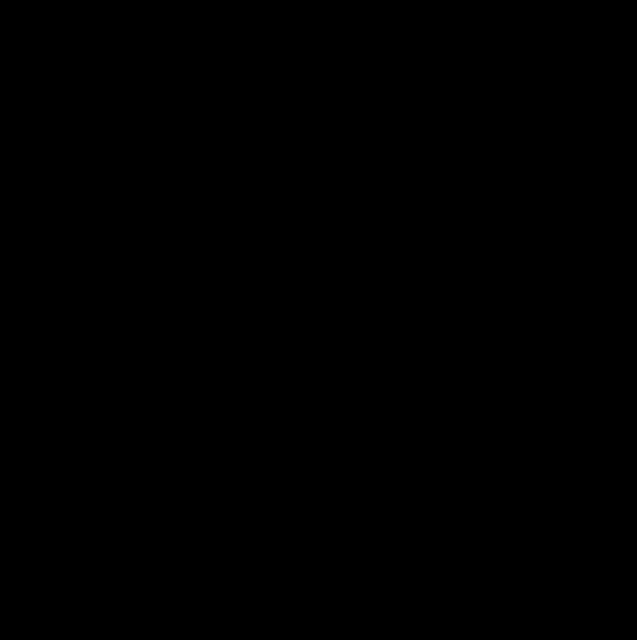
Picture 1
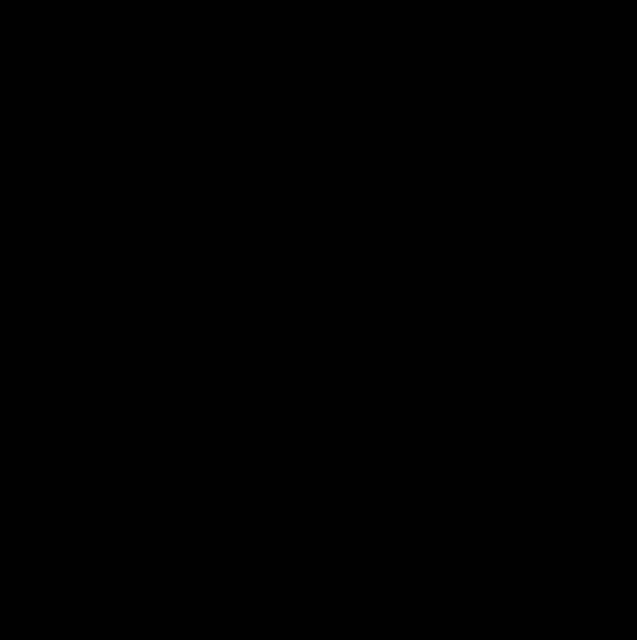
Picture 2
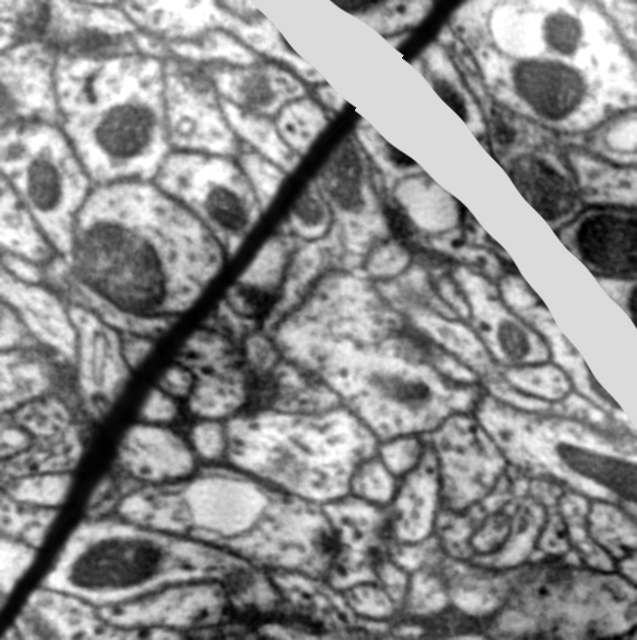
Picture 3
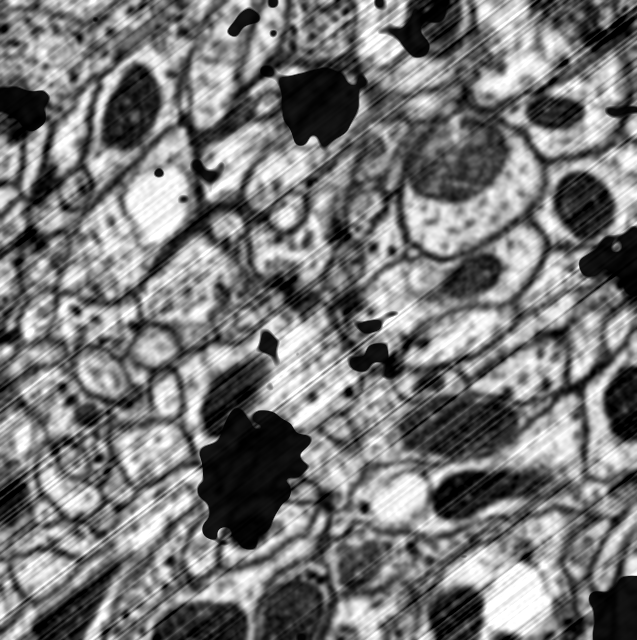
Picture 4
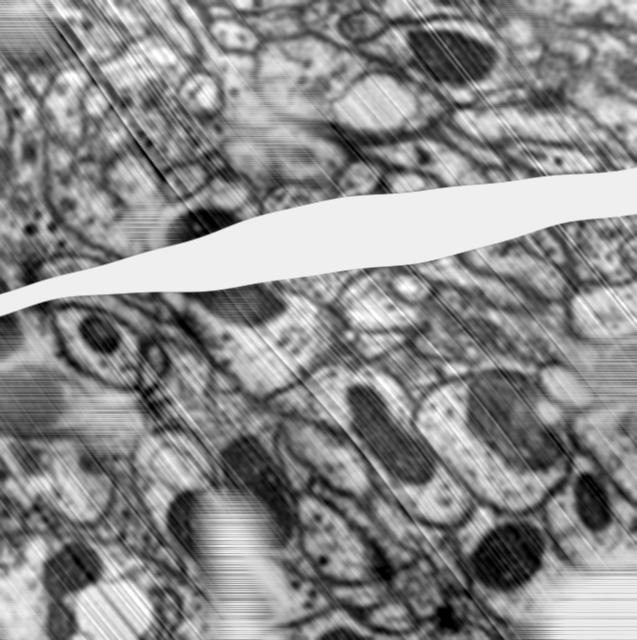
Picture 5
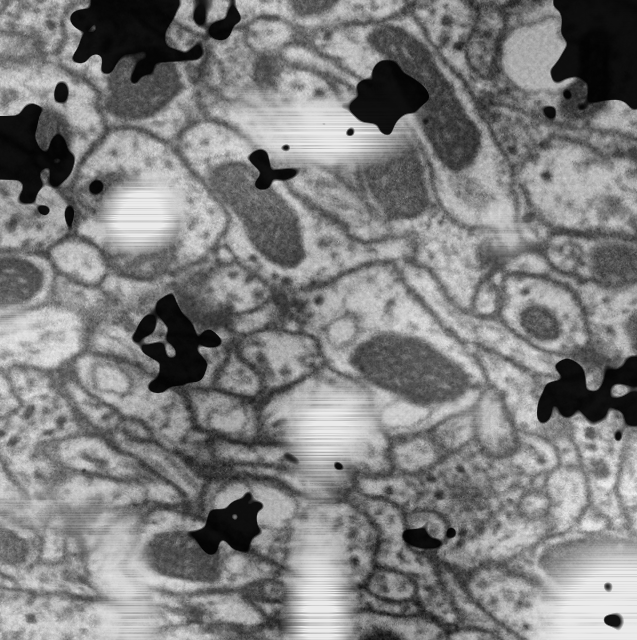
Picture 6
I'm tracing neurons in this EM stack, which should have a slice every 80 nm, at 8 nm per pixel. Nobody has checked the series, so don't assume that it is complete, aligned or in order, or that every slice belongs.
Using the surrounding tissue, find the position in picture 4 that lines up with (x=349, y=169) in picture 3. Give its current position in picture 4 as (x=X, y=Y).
(x=448, y=438)

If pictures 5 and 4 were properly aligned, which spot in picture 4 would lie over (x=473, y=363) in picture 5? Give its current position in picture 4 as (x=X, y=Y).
(x=392, y=184)

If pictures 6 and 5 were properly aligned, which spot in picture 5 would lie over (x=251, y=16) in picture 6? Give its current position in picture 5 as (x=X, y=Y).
(x=398, y=634)

